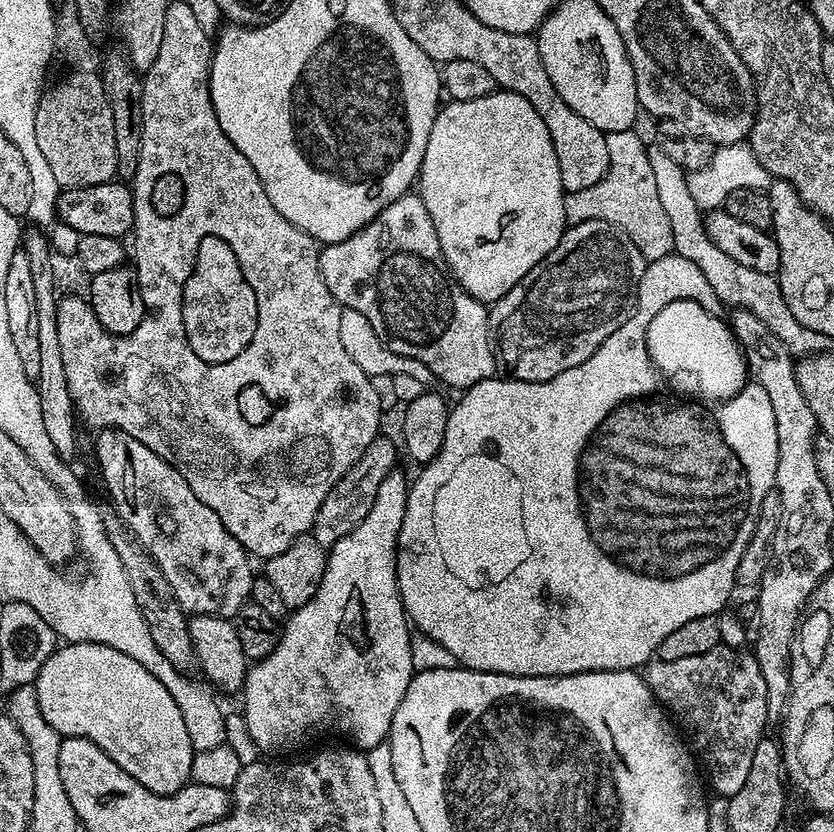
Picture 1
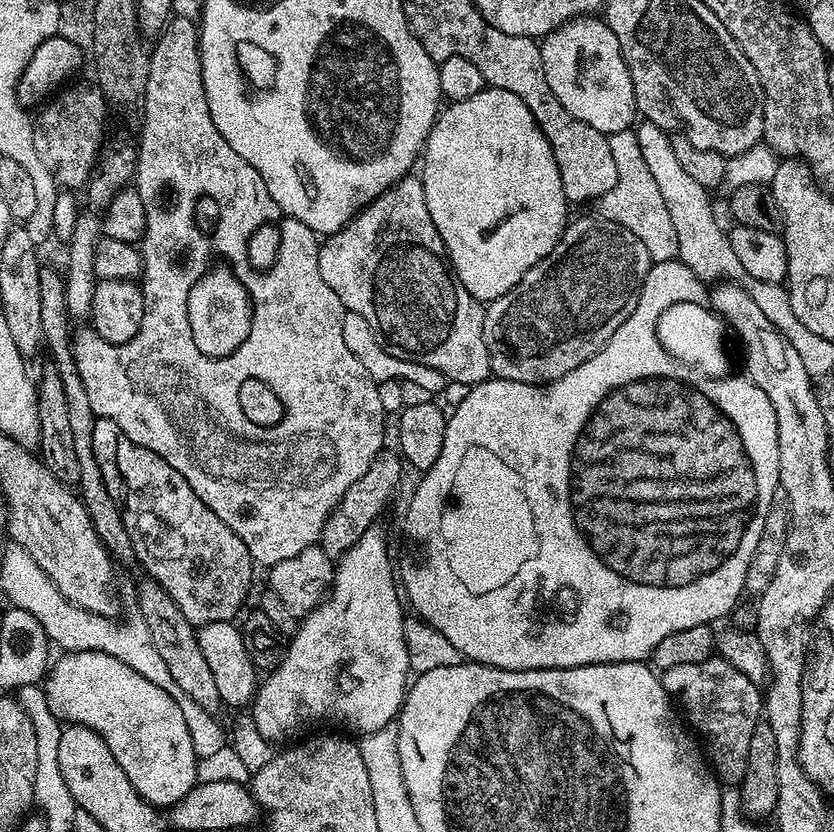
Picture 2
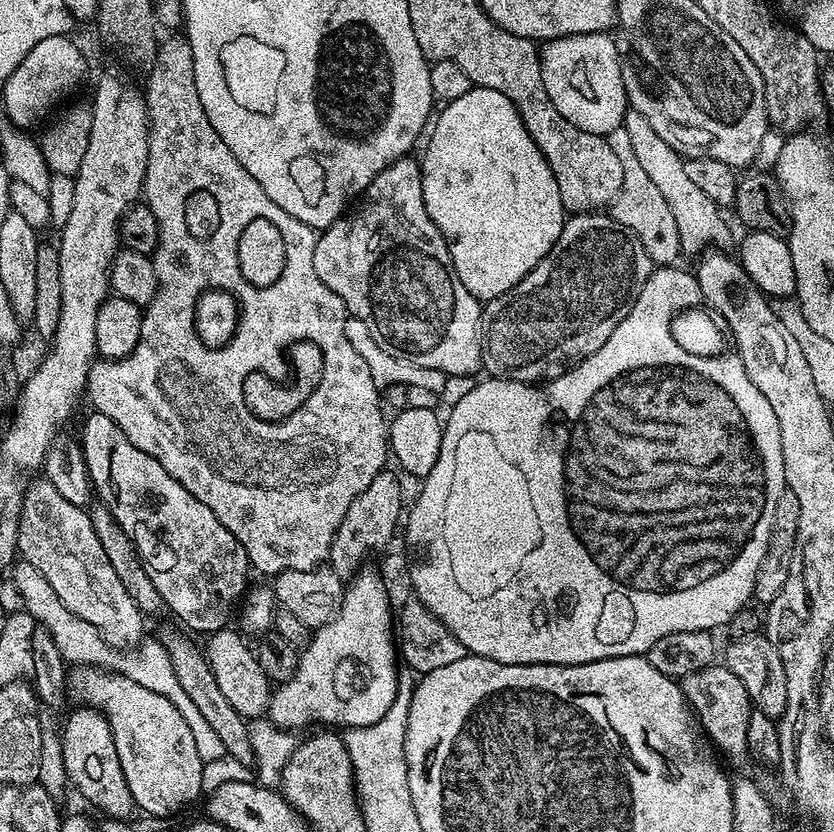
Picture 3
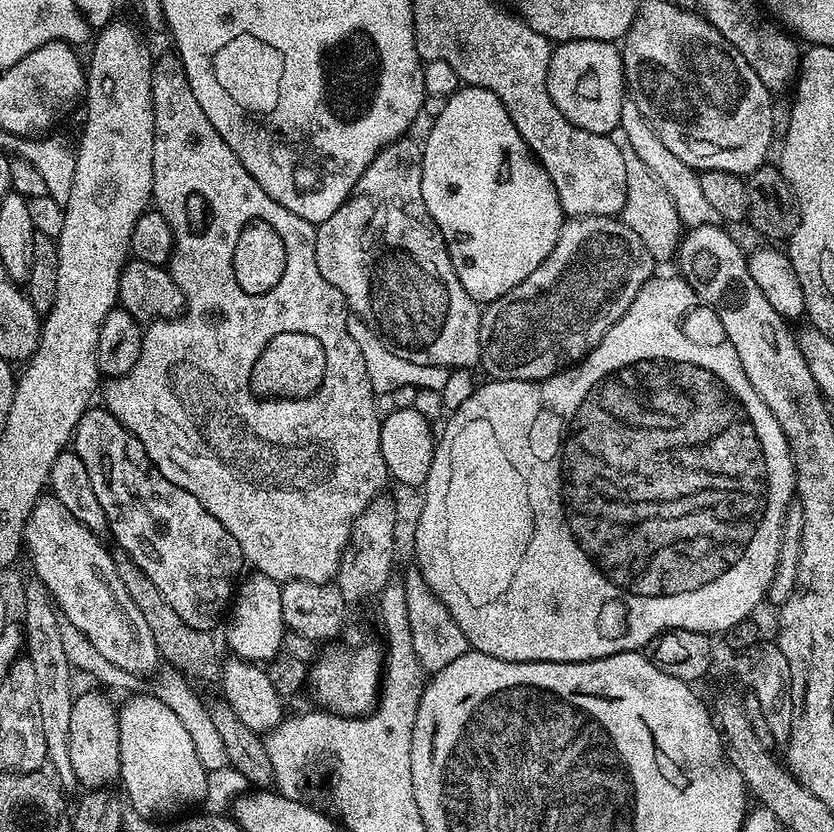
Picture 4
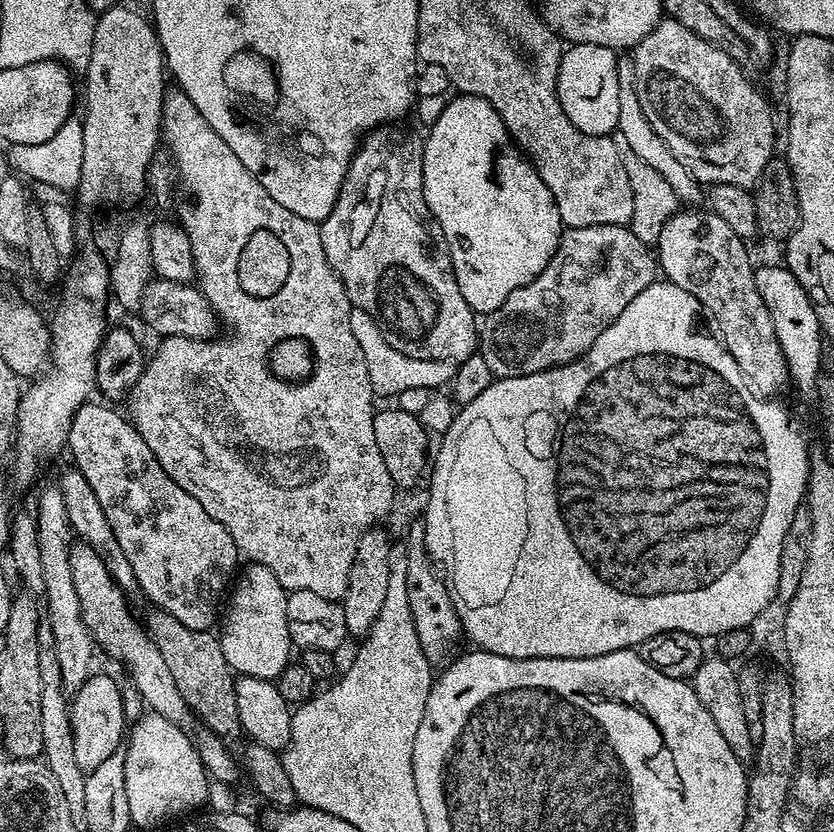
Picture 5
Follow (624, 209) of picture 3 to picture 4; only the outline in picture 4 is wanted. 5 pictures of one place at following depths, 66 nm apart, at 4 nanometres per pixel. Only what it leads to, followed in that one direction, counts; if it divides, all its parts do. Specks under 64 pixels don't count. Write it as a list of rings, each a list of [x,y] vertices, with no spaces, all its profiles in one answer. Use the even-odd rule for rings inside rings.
[[[620,127],[611,132],[614,146],[618,146],[618,151],[622,154],[622,162],[626,162],[626,202],[622,219],[634,234],[638,234],[638,239],[642,241],[642,246],[650,250],[653,261],[668,260],[677,253],[678,243],[682,238],[682,225],[678,218],[678,210],[674,210],[674,202],[670,202],[670,194],[662,190],[662,185],[642,162],[638,162],[638,154],[630,147],[630,142],[626,138],[626,130]]]

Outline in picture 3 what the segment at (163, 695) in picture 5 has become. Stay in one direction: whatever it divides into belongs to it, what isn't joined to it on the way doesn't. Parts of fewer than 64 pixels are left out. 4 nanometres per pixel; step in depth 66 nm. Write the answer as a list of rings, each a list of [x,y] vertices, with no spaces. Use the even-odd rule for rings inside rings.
[[[36,479],[25,487],[22,514],[18,526],[16,551],[22,557],[23,563],[34,566],[34,570],[42,574],[46,582],[50,582],[52,595],[60,599],[60,604],[66,606],[70,614],[82,618],[82,622],[90,622],[90,626],[102,634],[108,647],[125,650],[137,647],[146,636],[144,632],[146,617],[138,610],[134,598],[126,594],[126,589],[118,579],[117,572],[110,567],[110,562],[102,550],[102,542],[98,542],[98,534],[94,534],[94,526],[90,522],[87,511],[74,506],[74,502],[66,502],[66,498],[58,494],[57,488],[49,480]]]

